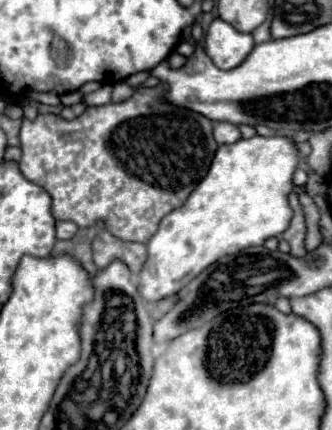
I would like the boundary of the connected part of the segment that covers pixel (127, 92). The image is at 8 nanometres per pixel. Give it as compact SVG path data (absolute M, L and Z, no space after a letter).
M117 82L113 84L113 102L123 102L127 98L131 98L135 94L135 88L131 88L125 82Z

